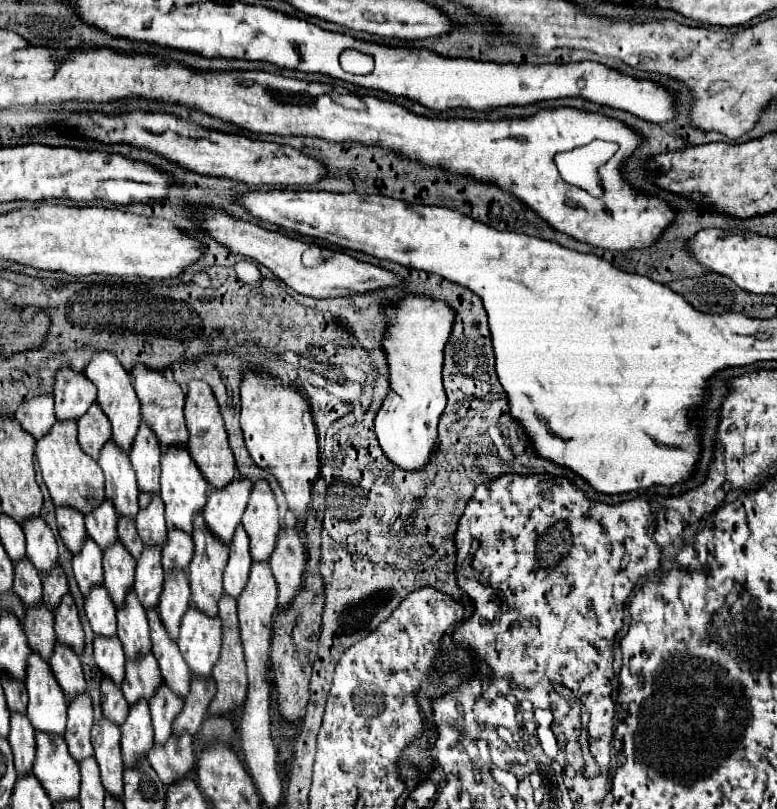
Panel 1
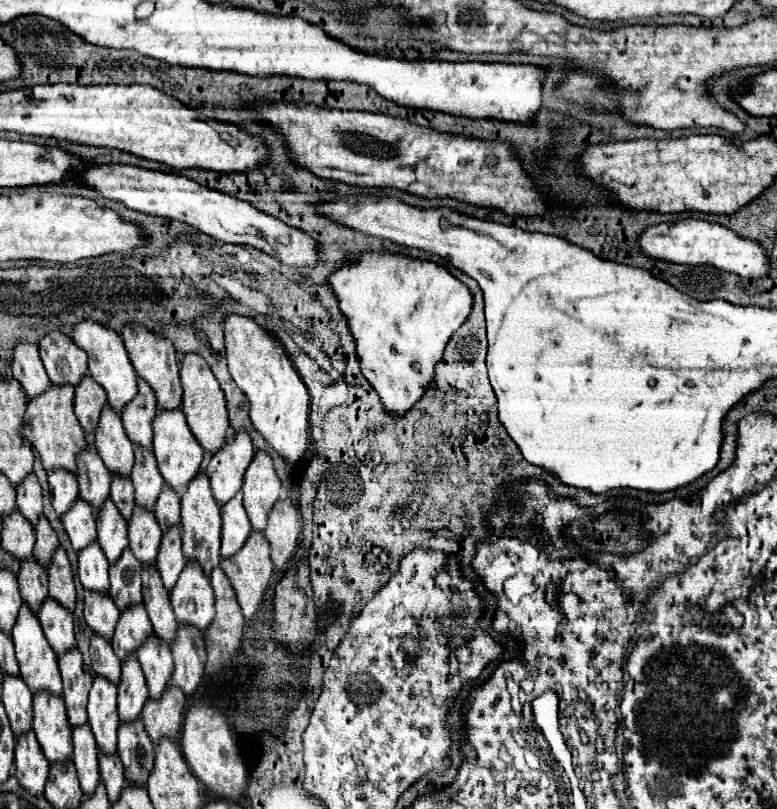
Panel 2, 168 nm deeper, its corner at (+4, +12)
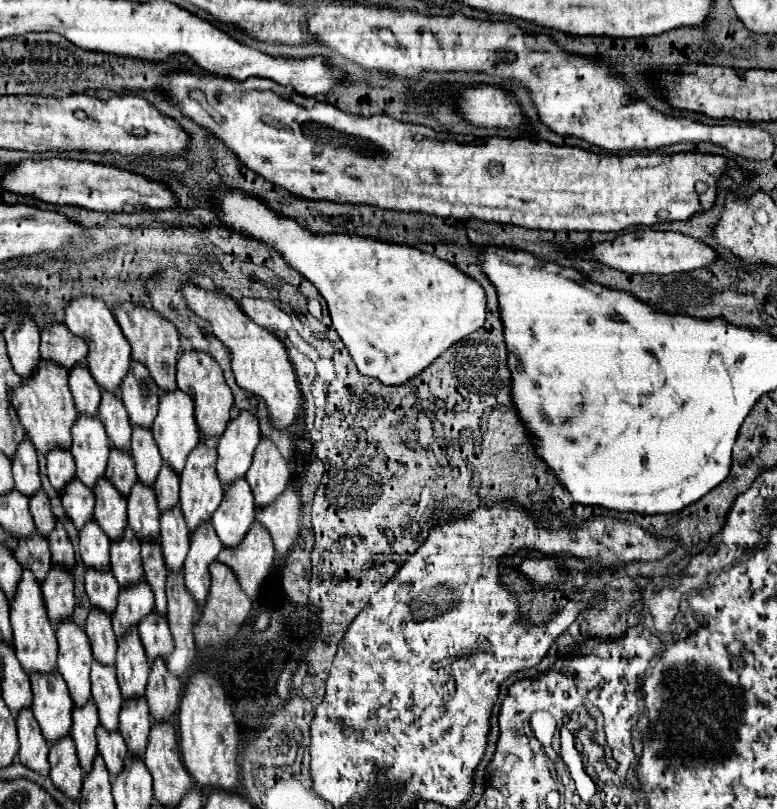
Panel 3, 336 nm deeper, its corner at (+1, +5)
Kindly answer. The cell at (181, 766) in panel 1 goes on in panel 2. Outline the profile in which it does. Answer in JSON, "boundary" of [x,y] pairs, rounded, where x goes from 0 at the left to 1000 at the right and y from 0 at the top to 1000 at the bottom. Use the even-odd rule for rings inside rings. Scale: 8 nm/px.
{"boundary":[[[215,850],[205,865],[192,863],[187,868],[184,892],[197,917],[205,917],[207,910],[225,912],[230,907],[238,870],[238,858],[230,850]]]}

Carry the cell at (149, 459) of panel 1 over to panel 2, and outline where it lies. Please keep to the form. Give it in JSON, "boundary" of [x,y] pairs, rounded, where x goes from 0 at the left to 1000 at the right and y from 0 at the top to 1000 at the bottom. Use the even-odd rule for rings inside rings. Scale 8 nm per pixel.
{"boundary":[[[179,467],[176,470],[176,487],[171,494],[166,494],[161,499],[161,504],[156,507],[156,519],[161,527],[161,534],[166,539],[169,546],[181,549],[187,554],[197,551],[197,532],[194,532],[194,522],[202,512],[202,492],[199,485],[194,482],[194,477]]]}

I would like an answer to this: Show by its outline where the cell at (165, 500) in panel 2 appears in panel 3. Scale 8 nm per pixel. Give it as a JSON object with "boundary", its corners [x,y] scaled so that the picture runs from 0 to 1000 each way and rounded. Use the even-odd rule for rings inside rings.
{"boundary":[[[211,572],[206,585],[203,585],[203,592],[201,592],[201,600],[198,600],[198,607],[201,607],[201,617],[203,617],[203,629],[211,634],[216,632],[219,627],[227,627],[229,624],[229,609],[232,609],[232,592],[229,587]]]}

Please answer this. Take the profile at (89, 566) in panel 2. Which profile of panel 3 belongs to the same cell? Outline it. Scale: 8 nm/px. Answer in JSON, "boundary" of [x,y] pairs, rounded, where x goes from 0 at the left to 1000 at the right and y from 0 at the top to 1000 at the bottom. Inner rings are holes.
{"boundary":[[[124,644],[108,649],[103,656],[103,686],[111,703],[142,706],[142,698],[139,698],[142,669],[134,659],[129,659],[129,651],[124,649]]]}

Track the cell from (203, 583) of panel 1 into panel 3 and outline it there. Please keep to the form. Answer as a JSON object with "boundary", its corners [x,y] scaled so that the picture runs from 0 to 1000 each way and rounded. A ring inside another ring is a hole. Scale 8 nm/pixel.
{"boundary":[[[263,545],[250,555],[247,565],[242,565],[239,577],[232,587],[232,629],[237,634],[242,654],[255,654],[260,646],[270,644],[273,634],[281,629],[288,614],[288,602],[278,587],[278,555],[268,555]]]}

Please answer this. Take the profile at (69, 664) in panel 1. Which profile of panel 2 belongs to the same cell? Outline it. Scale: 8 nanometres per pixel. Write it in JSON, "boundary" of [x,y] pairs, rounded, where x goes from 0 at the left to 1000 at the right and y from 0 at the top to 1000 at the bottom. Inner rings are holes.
{"boundary":[[[58,739],[53,754],[48,756],[55,781],[66,796],[66,801],[79,808],[89,801],[97,801],[94,786],[94,759],[68,739]]]}

